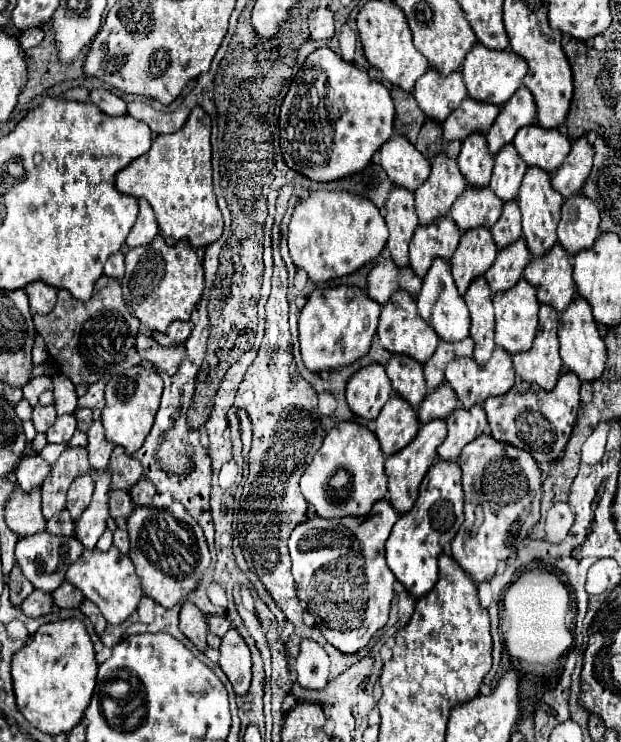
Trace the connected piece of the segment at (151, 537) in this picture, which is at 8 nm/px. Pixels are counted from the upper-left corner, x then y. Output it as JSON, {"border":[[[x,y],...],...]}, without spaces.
{"border":[[[173,502],[169,508],[139,506],[133,510],[127,526],[131,538],[129,558],[133,560],[137,576],[141,578],[141,588],[145,596],[153,598],[163,608],[173,608],[199,586],[201,576],[211,564],[201,526],[181,502]]]}

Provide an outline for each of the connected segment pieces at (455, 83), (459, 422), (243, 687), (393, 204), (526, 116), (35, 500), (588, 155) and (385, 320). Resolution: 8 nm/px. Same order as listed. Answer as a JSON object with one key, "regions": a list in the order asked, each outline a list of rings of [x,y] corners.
{"regions":[[[[429,66],[427,72],[417,80],[413,90],[417,104],[435,122],[443,122],[455,106],[467,98],[467,88],[463,86],[461,72],[441,74],[437,68]]],[[[473,406],[471,410],[457,408],[445,422],[447,422],[447,438],[437,450],[439,458],[443,460],[457,460],[463,446],[487,430],[483,406]]],[[[229,630],[221,638],[219,666],[227,674],[237,696],[245,696],[251,684],[251,652],[237,630]]],[[[393,186],[385,202],[385,222],[389,228],[387,248],[397,266],[409,264],[409,242],[417,222],[413,194],[403,186]]],[[[521,86],[503,106],[501,114],[493,122],[493,126],[487,130],[487,144],[491,154],[499,152],[501,146],[509,144],[519,128],[529,126],[535,122],[535,102],[531,98],[531,92]]],[[[15,488],[11,500],[7,502],[5,520],[7,526],[19,536],[29,536],[29,534],[37,534],[39,530],[45,530],[39,490],[33,490],[31,494],[23,494],[19,488]]],[[[583,136],[573,140],[571,152],[563,160],[563,166],[559,166],[559,170],[555,170],[551,178],[553,188],[563,198],[577,194],[591,172],[591,162],[593,162],[593,146],[587,142],[587,138]]],[[[403,290],[395,292],[391,296],[391,302],[387,302],[387,306],[383,306],[377,336],[385,350],[389,350],[393,354],[407,354],[421,364],[425,364],[431,358],[431,354],[435,352],[437,342],[439,342],[439,336],[431,330],[431,326],[427,326],[427,322],[423,322],[423,318],[419,318],[419,310],[415,310],[415,298],[411,298],[411,294],[403,292]]]]}

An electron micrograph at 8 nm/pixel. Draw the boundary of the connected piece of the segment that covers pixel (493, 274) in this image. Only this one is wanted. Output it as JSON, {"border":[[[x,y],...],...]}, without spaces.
{"border":[[[523,238],[513,242],[511,246],[497,252],[497,258],[493,266],[487,270],[485,280],[493,292],[503,292],[515,286],[515,282],[521,278],[525,266],[531,260],[531,252],[527,250],[527,244]]]}

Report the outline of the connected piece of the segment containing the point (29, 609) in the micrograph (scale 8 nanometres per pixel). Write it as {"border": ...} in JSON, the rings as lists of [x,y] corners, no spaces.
{"border":[[[33,590],[27,600],[23,600],[21,604],[21,610],[25,616],[31,616],[31,618],[39,618],[39,616],[45,616],[49,614],[53,608],[53,598],[51,594],[45,594],[41,590]]]}

